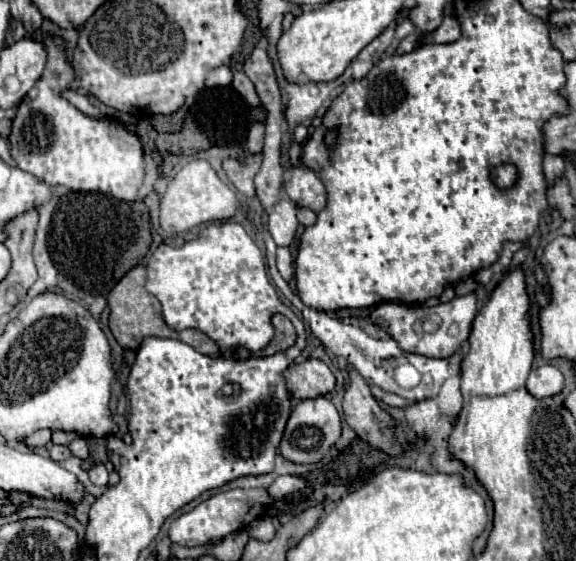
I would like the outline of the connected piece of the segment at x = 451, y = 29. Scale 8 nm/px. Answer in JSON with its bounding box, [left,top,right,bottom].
[422,16,460,44]

